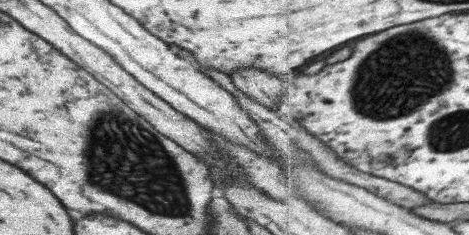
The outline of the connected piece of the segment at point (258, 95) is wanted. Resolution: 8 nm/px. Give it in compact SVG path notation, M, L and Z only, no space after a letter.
M240 69L232 75L234 87L239 89L247 98L276 111L278 95L282 91L282 79L276 75L268 75L260 69Z

